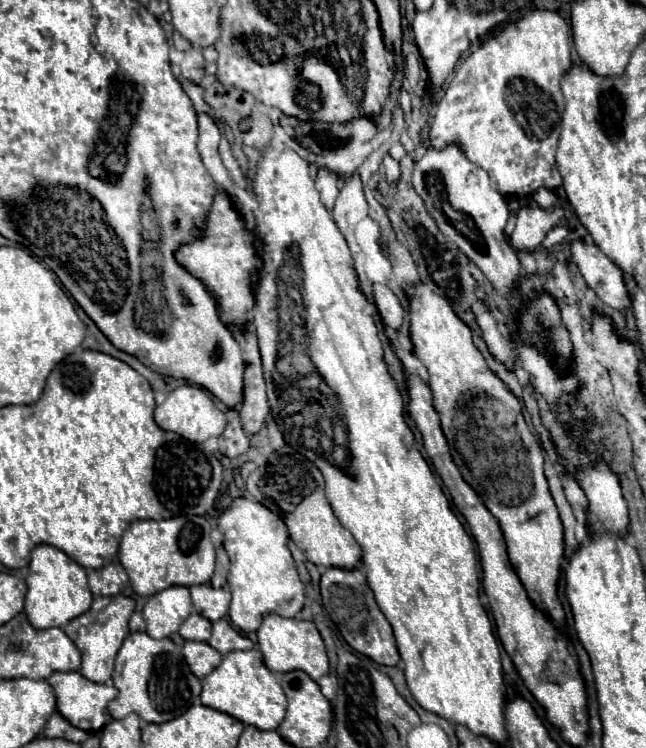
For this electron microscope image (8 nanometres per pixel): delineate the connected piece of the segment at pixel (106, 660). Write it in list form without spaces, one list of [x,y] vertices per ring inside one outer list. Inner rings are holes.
[[[126,595],[118,597],[96,597],[90,611],[80,615],[78,619],[72,619],[64,631],[76,643],[76,649],[80,651],[82,657],[82,667],[80,675],[86,679],[92,679],[92,683],[108,683],[112,669],[114,669],[114,659],[116,651],[122,643],[122,639],[128,635],[128,619],[134,613],[134,601]]]

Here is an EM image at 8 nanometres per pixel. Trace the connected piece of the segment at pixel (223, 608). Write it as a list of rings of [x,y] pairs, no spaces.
[[[196,585],[190,589],[190,599],[194,611],[210,621],[220,621],[228,613],[230,593],[226,589],[216,589],[212,585]]]

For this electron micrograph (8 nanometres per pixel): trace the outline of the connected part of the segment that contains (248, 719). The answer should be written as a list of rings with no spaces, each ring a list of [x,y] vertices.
[[[258,649],[232,651],[222,657],[220,667],[202,679],[202,705],[238,719],[262,731],[274,731],[286,713],[286,695],[274,675],[266,669]]]

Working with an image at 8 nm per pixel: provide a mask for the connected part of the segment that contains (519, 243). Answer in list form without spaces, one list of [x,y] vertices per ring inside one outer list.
[[[524,205],[516,213],[516,225],[510,235],[512,247],[518,251],[530,251],[542,243],[546,233],[563,217],[562,208],[542,209]]]

